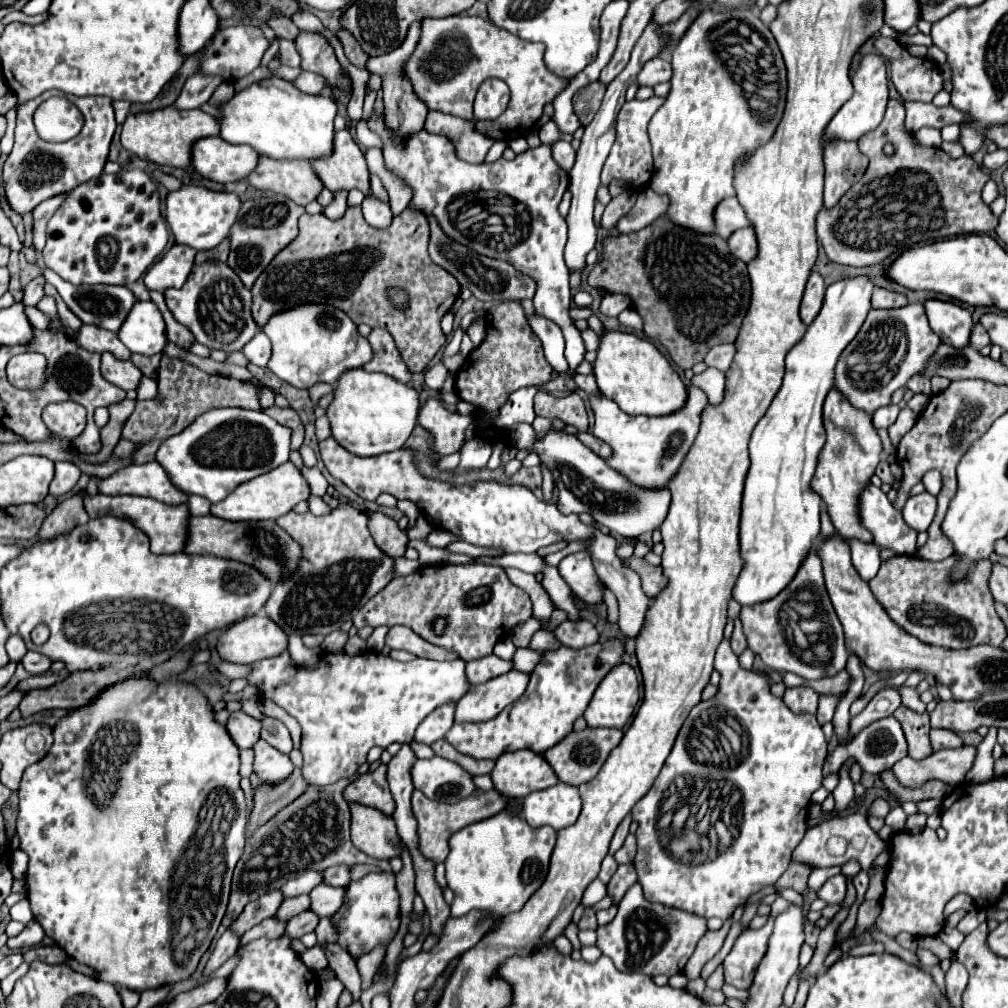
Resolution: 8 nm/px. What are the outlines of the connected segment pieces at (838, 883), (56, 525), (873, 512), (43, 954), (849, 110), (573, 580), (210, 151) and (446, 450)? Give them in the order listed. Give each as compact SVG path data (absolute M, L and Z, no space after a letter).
M837 874L837 876L829 878L821 886L821 892L817 892L817 896L827 904L841 904L845 898L845 876Z
M85 490L71 494L45 518L41 532L39 532L39 540L51 538L59 532L69 532L73 526L85 524L89 520L89 516L85 512L85 504L83 504L83 494L85 494Z
M869 482L861 490L857 508L861 524L873 534L873 544L907 556L917 552L919 532L911 530L911 526L901 520L901 512L893 508L881 488L875 488Z
M37 946L37 948L31 948L23 954L25 962L35 962L35 960L41 960L41 962L47 962L47 964L63 964L67 960L71 960L71 956L67 956L67 952L63 952L63 948L59 946Z
M867 54L861 62L859 68L855 70L853 78L853 96L839 108L839 112L831 118L831 122L825 128L823 134L823 146L831 144L831 140L847 140L847 142L857 142L861 136L865 136L867 132L875 130L881 120L883 120L883 112L889 100L889 92L887 92L887 64L881 56L877 54Z
M575 552L565 556L557 568L561 578L573 590L573 594L577 594L581 600L585 600L591 606L601 602L601 592L599 592L601 580L593 570L593 564L587 552Z
M219 136L201 138L193 146L193 168L215 182L241 182L255 170L259 154L243 144L227 144Z
M431 396L419 410L419 424L433 434L433 448L441 456L453 454L463 444L463 432L473 420L469 416L459 416L443 406L441 396Z

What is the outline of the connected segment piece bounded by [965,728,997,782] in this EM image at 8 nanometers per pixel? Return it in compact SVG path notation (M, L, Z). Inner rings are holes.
M989 728L989 734L977 746L975 764L971 766L971 772L965 778L967 782L987 782L987 780L993 778L993 758L991 758L991 750L993 750L993 746L997 742L995 736L997 736L997 728Z

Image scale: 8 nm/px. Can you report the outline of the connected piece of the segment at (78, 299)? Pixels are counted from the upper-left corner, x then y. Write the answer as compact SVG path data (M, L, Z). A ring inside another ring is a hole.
M43 270L43 276L49 284L53 284L57 288L57 292L61 294L61 298L65 300L65 304L71 308L71 312L75 316L79 316L79 320L83 324L97 324L101 328L107 328L107 330L113 330L117 332L119 326L123 324L127 312L131 310L133 302L135 302L135 296L131 294L131 290L127 290L125 286L107 286L107 284L95 284L95 286L87 286L87 284L81 284L81 286L73 286L71 282L63 280L61 276L57 276L55 272L51 270Z

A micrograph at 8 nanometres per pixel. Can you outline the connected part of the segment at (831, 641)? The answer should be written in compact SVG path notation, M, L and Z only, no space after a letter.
M815 548L803 560L795 580L779 592L779 596L741 610L743 634L749 648L761 656L763 664L777 672L795 672L805 680L833 676L845 668L849 652L843 642L843 628L827 596L823 580L823 564Z

